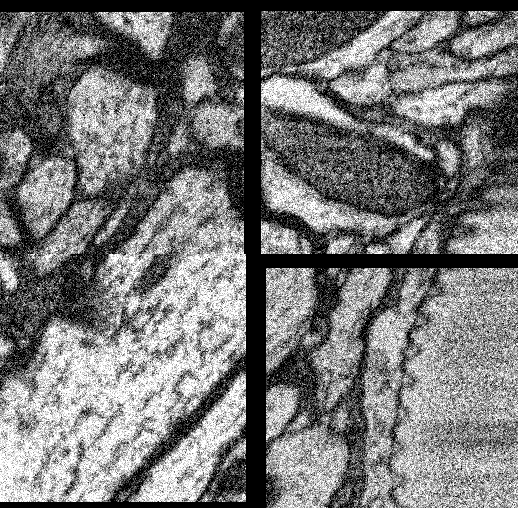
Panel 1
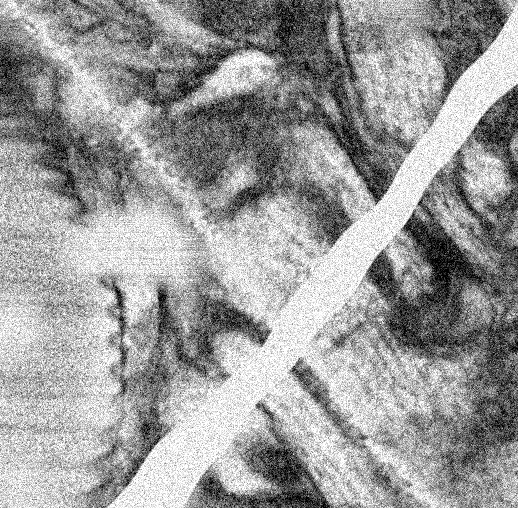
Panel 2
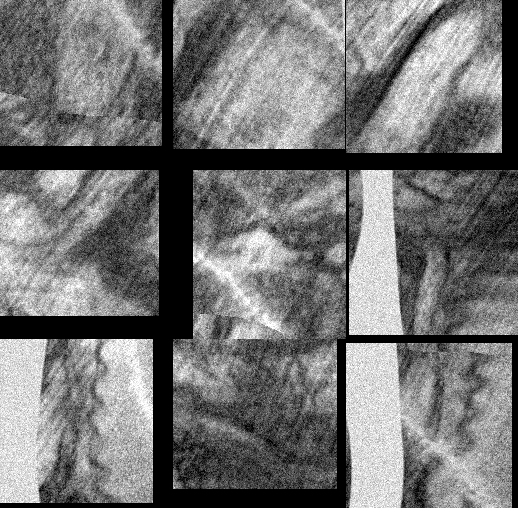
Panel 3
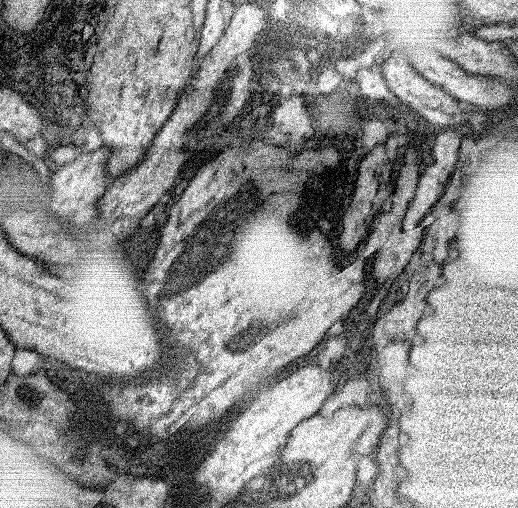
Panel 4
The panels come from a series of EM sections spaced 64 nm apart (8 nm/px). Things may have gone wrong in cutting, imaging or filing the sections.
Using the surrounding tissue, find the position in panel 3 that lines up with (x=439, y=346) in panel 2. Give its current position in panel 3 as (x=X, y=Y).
(x=286, y=343)

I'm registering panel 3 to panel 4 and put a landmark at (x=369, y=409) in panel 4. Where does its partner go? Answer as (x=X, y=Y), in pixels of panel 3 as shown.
(x=69, y=382)

